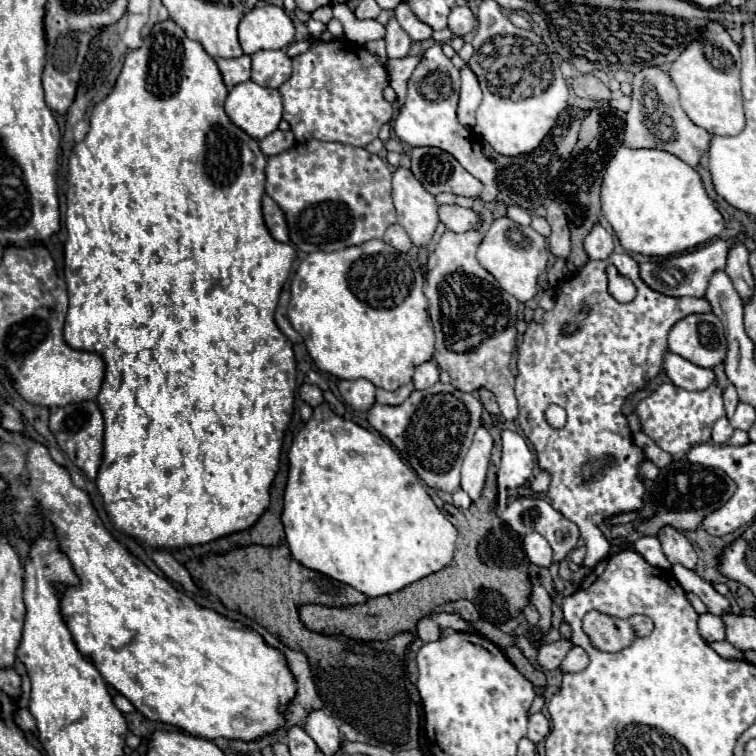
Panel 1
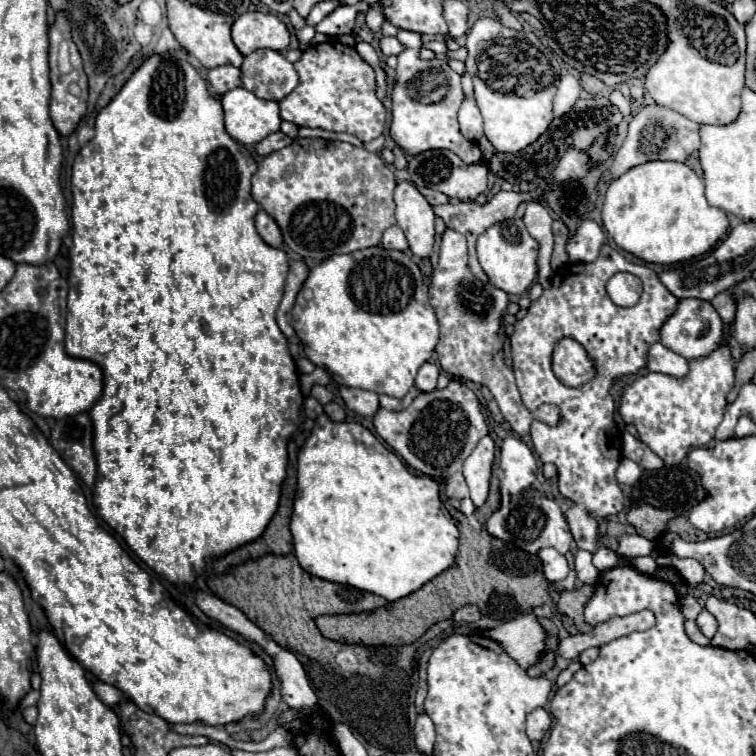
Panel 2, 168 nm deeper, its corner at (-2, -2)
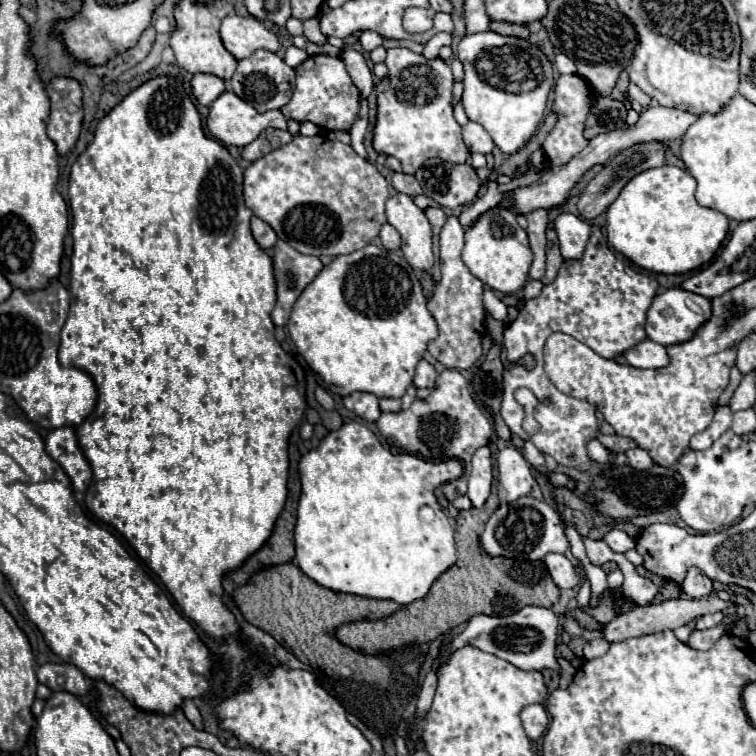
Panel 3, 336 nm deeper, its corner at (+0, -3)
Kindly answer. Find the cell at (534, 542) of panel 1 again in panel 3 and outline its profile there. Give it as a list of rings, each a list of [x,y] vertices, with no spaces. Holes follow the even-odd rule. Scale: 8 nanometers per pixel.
[[[548,554],[544,558],[548,572],[552,580],[558,584],[558,588],[574,588],[582,582],[582,576],[576,572],[574,564],[564,556],[564,554]]]

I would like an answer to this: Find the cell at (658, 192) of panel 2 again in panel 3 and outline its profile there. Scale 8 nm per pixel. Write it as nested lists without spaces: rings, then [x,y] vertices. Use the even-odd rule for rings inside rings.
[[[660,166],[634,176],[606,211],[608,242],[636,266],[654,274],[686,274],[710,262],[728,234],[728,218],[712,208],[702,208],[694,198],[694,190],[696,180],[678,166]]]

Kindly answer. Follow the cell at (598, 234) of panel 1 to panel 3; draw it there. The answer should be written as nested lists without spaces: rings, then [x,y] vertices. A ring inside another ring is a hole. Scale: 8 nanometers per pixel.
[[[558,214],[554,220],[554,230],[558,234],[560,252],[564,258],[580,258],[588,242],[590,224],[574,214]]]

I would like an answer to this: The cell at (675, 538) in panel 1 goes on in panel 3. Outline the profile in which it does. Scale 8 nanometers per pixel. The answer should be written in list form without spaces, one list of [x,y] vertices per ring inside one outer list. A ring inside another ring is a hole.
[[[688,570],[686,580],[682,582],[682,590],[690,596],[690,598],[704,598],[708,594],[712,594],[712,580],[702,572],[702,570]]]

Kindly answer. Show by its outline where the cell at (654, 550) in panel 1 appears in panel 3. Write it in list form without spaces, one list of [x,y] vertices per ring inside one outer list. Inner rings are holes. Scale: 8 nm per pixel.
[[[618,528],[610,530],[610,532],[602,538],[602,542],[606,542],[612,552],[626,552],[626,550],[630,550],[630,548],[636,546],[636,542],[634,542],[624,530],[618,530]]]

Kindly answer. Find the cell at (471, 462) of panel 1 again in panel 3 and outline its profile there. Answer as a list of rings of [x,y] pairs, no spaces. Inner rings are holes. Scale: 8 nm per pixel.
[[[484,446],[476,450],[472,458],[472,474],[468,480],[468,498],[476,508],[482,508],[486,498],[490,496],[492,490],[492,456],[490,450]]]

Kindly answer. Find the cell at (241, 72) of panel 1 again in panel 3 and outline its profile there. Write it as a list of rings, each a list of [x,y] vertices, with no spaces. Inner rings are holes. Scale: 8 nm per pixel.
[[[194,74],[190,80],[190,90],[198,104],[210,106],[226,90],[226,82],[212,74]]]

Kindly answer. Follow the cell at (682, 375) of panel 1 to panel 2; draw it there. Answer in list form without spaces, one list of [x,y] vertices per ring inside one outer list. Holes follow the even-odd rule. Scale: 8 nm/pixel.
[[[654,343],[648,351],[648,371],[682,379],[688,375],[690,365],[682,355],[666,349],[662,343]]]

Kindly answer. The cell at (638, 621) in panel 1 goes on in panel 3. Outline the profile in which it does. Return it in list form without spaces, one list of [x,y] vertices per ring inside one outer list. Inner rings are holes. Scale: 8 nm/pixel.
[[[716,594],[710,598],[702,598],[702,600],[694,600],[694,598],[674,598],[674,600],[666,600],[660,604],[650,604],[650,606],[636,606],[626,614],[620,614],[616,620],[612,620],[610,624],[604,626],[604,638],[608,642],[622,642],[634,636],[646,636],[646,634],[656,634],[656,632],[664,632],[664,630],[676,630],[682,624],[690,624],[694,622],[698,616],[704,616],[706,612],[718,612],[718,610],[726,610],[730,606],[736,606],[736,602],[732,600],[720,600]]]

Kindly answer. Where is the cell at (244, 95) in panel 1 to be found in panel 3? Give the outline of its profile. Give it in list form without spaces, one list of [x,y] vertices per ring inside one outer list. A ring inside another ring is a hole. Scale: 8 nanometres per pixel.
[[[224,92],[220,94],[212,104],[210,104],[210,112],[208,112],[208,120],[206,120],[206,128],[208,132],[220,140],[224,146],[246,146],[252,140],[258,138],[258,134],[266,128],[278,128],[278,130],[288,130],[286,126],[286,118],[280,110],[268,110],[264,114],[252,110],[252,106],[248,106],[244,100],[240,100],[234,92]]]

